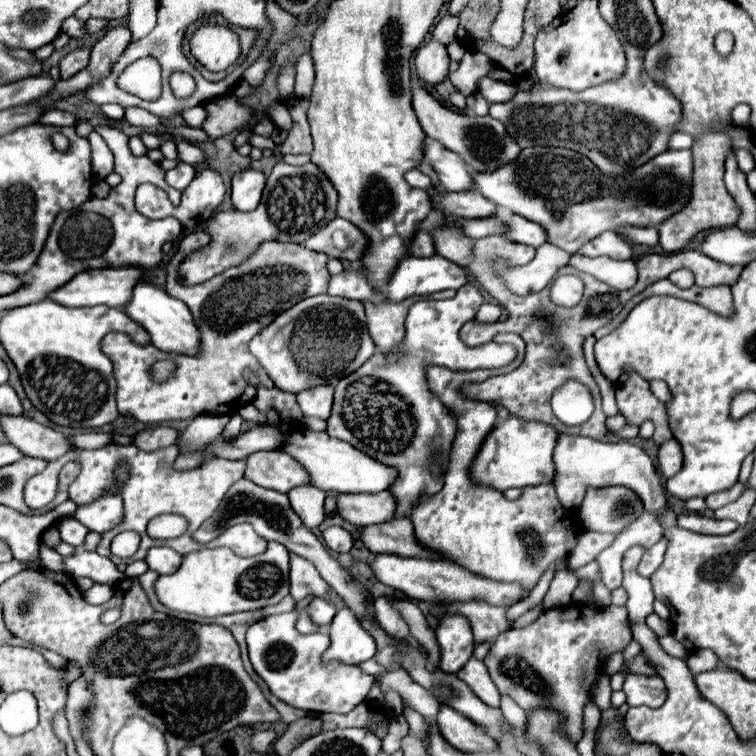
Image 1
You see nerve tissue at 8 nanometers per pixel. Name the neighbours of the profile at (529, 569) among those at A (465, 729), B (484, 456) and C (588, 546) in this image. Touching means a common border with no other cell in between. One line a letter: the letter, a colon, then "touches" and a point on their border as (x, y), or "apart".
A: apart
B: touches (474, 458)
C: touches (573, 548)

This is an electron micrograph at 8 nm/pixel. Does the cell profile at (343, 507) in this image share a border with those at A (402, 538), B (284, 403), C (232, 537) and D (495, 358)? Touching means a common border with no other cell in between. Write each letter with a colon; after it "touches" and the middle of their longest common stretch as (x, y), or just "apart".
A: touches (376, 523)
B: touches (363, 492)
C: apart
D: touches (395, 501)

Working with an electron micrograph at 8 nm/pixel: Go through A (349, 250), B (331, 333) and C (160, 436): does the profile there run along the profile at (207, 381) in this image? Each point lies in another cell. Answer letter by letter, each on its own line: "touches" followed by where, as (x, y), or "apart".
A: touches (315, 250)
B: touches (267, 327)
C: touches (160, 423)

